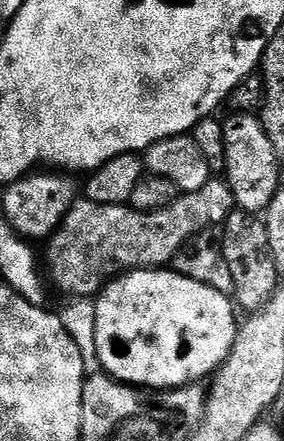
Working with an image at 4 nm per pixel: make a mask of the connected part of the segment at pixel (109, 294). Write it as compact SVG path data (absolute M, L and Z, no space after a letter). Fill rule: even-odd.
M171 269L121 274L99 292L96 301L96 352L101 368L131 387L171 389L207 380L227 361L236 340L238 311L233 300Z

